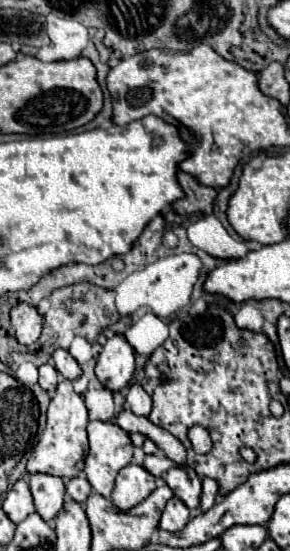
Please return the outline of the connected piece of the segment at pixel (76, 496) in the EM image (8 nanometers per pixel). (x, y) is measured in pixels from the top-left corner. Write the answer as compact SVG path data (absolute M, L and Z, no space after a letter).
M81 472L79 476L67 480L67 494L69 494L73 500L81 502L81 504L87 500L87 496L91 494L91 484L89 484L89 480L87 480L87 476L85 476L83 472Z

